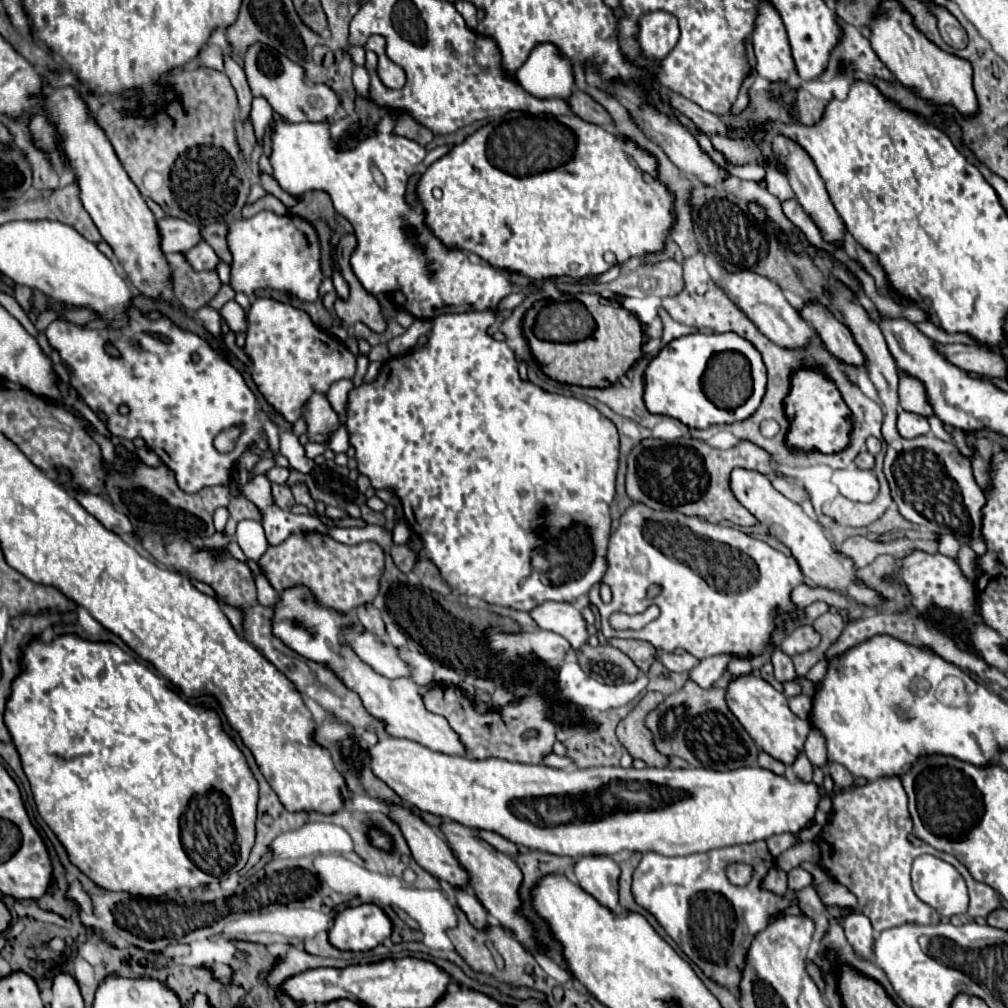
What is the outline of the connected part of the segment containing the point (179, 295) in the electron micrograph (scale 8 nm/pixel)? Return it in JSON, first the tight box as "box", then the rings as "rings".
{"box":[165,254,221,312],"rings":[[[165,254],[171,270],[173,298],[189,312],[197,312],[219,292],[221,280],[215,270],[195,272],[181,254]]]}

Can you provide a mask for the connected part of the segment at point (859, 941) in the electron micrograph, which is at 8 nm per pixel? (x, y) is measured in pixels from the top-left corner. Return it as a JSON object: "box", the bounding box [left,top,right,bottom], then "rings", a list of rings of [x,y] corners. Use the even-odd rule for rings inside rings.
{"box":[843,910,873,958],"rings":[[[853,910],[843,918],[843,928],[855,952],[863,958],[869,958],[873,952],[873,928],[869,918],[865,918],[865,914],[859,910]]]}

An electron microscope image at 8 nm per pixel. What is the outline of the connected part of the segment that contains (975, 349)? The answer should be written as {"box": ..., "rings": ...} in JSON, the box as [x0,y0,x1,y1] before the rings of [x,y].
{"box":[937,344,1007,378],"rings":[[[937,344],[937,350],[949,358],[955,366],[961,366],[967,372],[979,372],[993,378],[1005,378],[1007,362],[1003,356],[993,354],[989,350],[981,350],[979,346],[967,344]]]}

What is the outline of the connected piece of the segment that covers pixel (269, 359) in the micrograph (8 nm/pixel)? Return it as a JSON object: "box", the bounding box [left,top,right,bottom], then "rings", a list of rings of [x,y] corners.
{"box":[243,298,355,422],"rings":[[[257,298],[251,304],[247,318],[249,332],[243,350],[253,360],[251,376],[265,400],[287,422],[301,418],[305,400],[313,392],[327,392],[333,382],[353,378],[355,356],[335,336],[317,328],[305,312],[277,300]]]}

